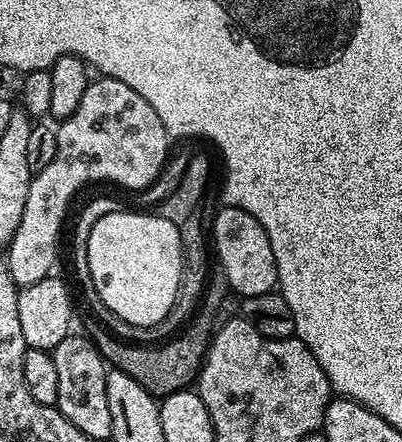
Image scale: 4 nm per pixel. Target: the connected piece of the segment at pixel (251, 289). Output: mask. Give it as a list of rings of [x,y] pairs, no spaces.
[[[221,206],[213,220],[211,248],[217,251],[220,275],[225,277],[234,293],[238,292],[238,297],[267,294],[277,288],[277,267],[275,254],[271,254],[271,238],[267,238],[267,230],[263,230],[263,226],[259,226],[247,210]]]

